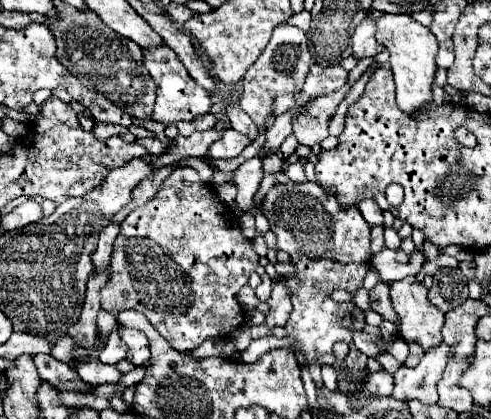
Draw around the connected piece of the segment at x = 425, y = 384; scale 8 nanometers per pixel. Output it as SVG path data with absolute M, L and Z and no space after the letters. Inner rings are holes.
M440 343L434 349L428 349L422 361L414 367L400 367L394 375L394 399L418 399L422 403L436 403L436 383L442 377L446 361L452 349L446 343Z

